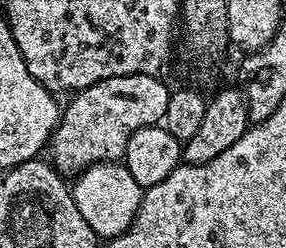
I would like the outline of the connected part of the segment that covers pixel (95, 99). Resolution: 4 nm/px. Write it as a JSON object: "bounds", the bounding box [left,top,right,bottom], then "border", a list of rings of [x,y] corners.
{"bounds":[48,74,171,176],"border":[[[153,74],[112,76],[92,84],[87,90],[77,91],[67,106],[65,103],[58,128],[48,142],[48,158],[54,169],[63,176],[77,176],[97,162],[125,159],[132,132],[162,121],[171,92],[171,87],[165,86],[162,80]]]}

